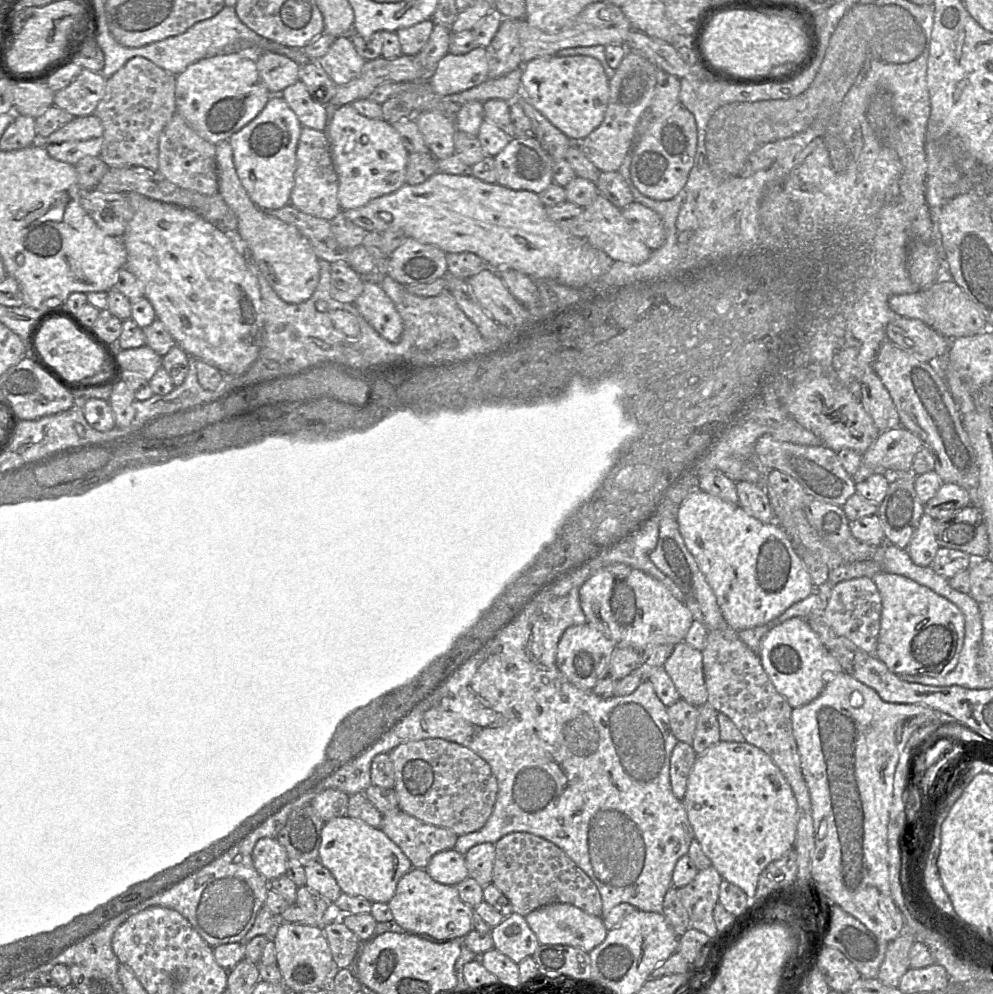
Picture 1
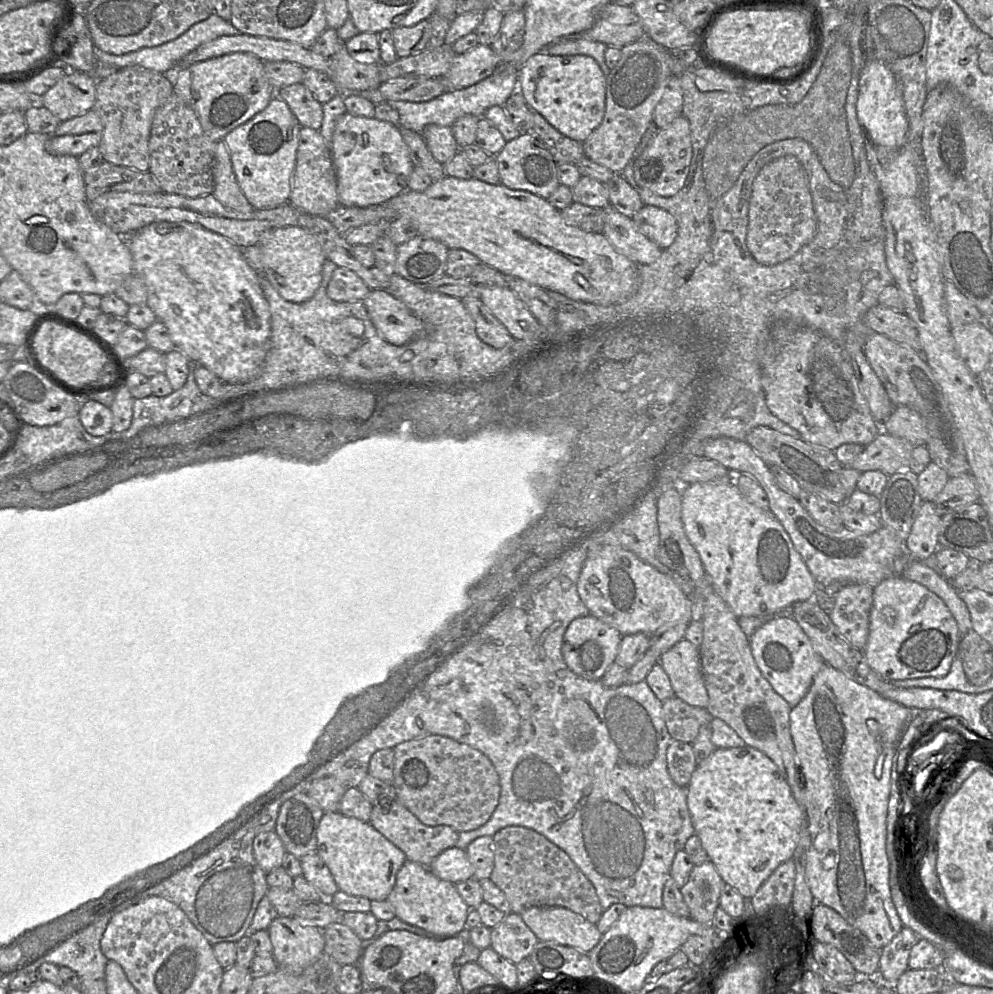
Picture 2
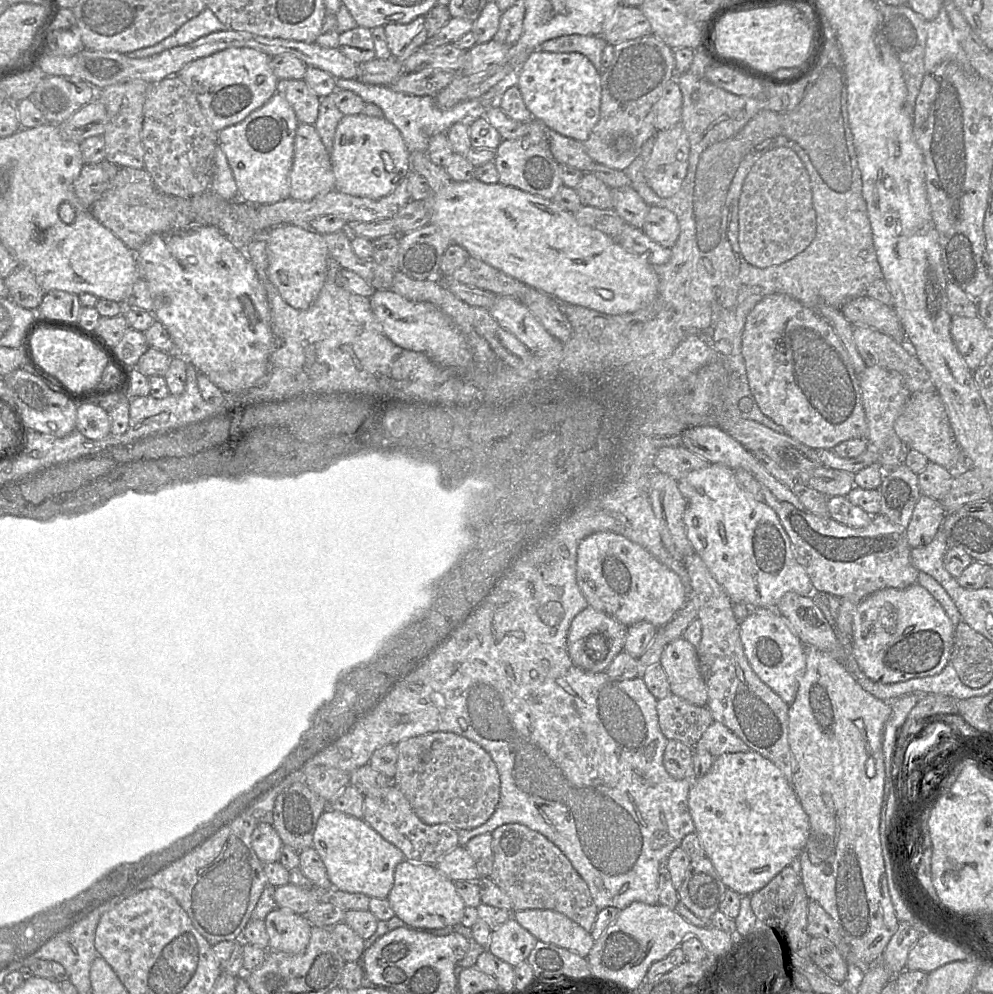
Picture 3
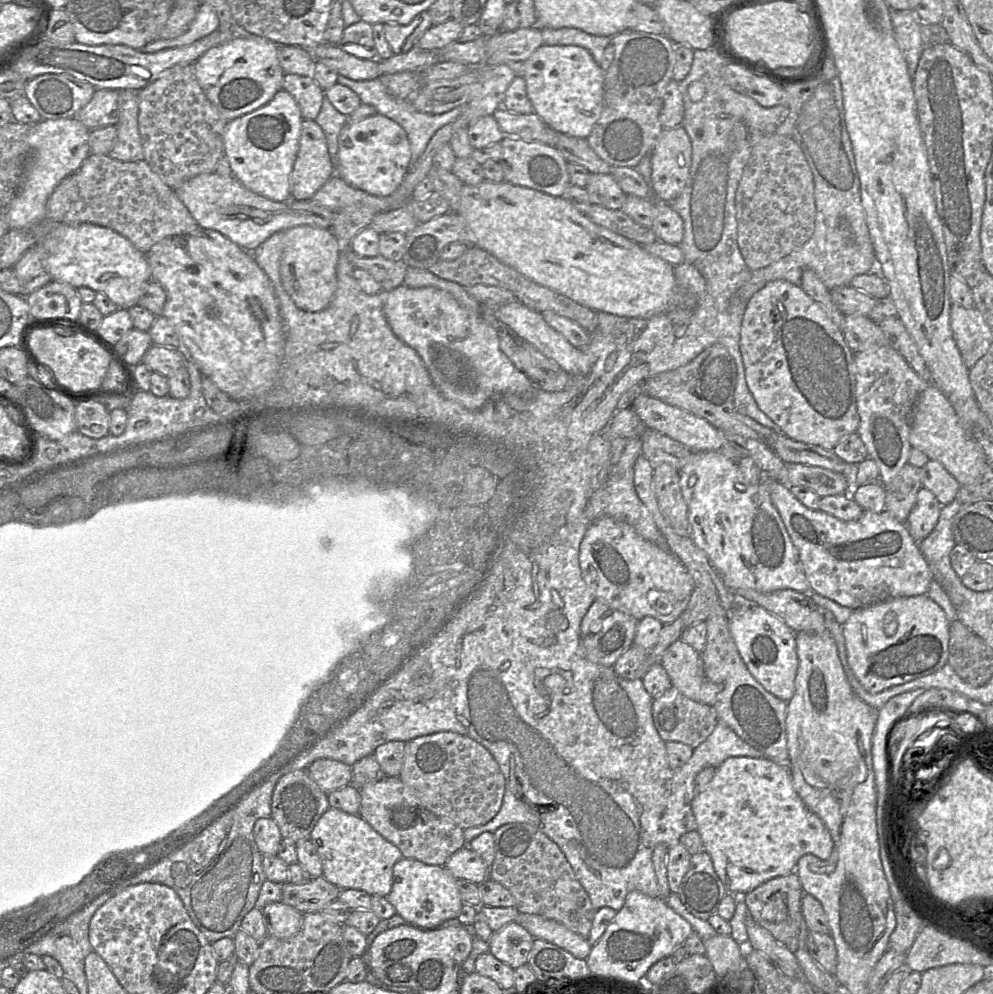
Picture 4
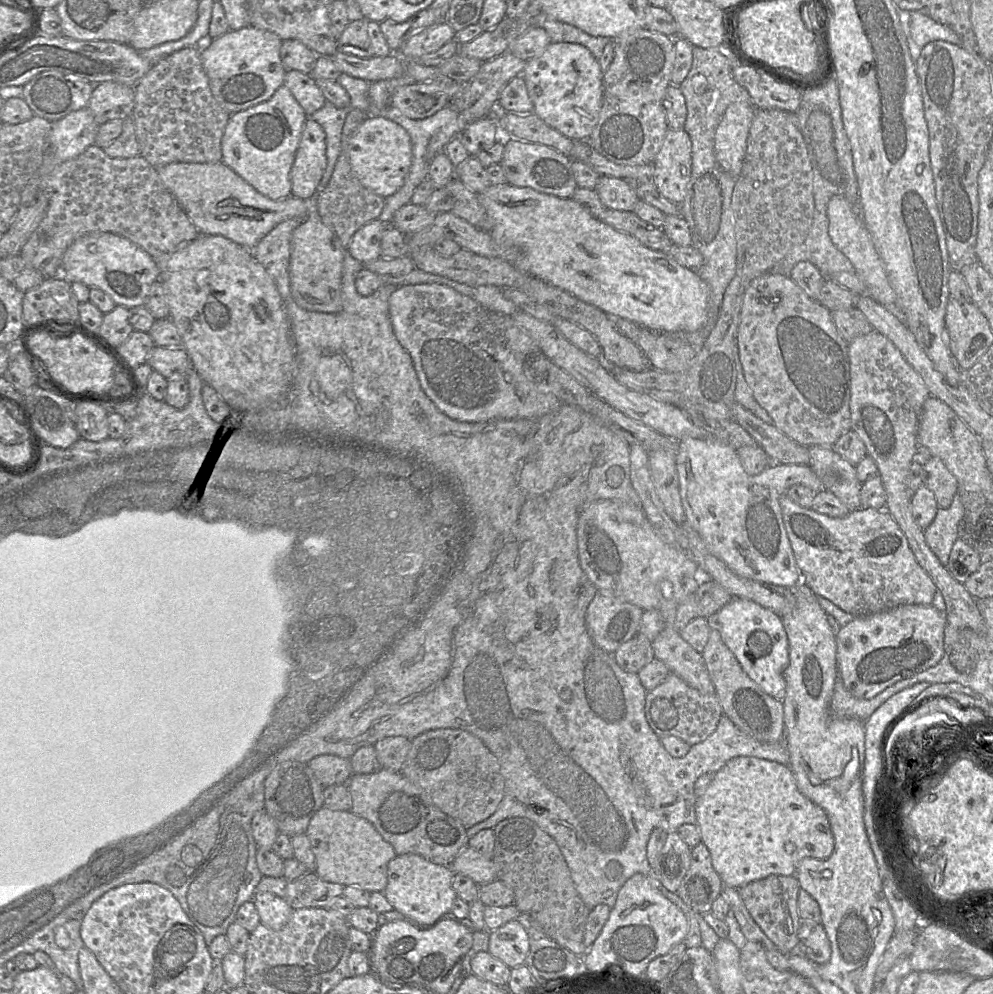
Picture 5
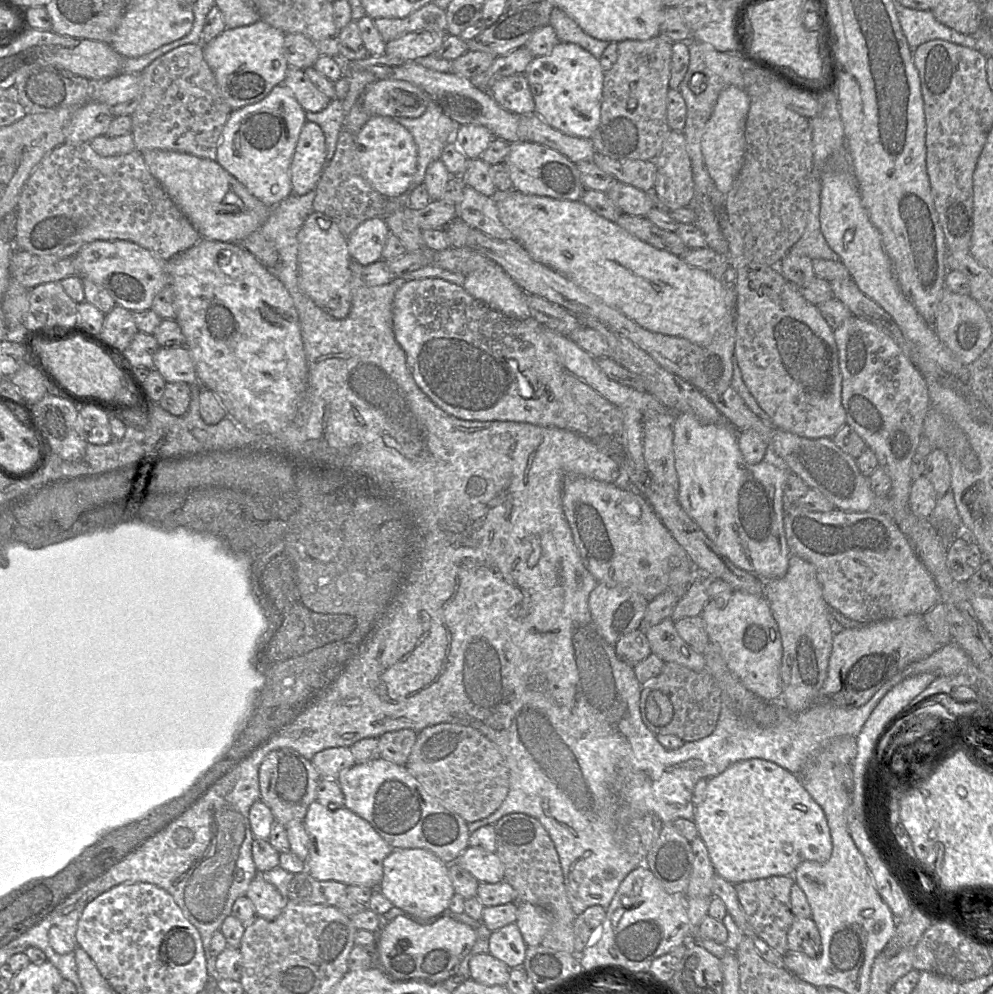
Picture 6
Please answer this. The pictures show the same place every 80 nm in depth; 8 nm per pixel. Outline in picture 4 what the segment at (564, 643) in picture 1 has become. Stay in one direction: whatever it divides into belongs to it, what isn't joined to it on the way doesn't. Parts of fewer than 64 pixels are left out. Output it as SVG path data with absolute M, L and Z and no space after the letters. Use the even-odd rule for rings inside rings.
M595 599L580 623L580 641L583 655L593 663L613 666L618 657L633 644L637 624L638 620L634 617Z

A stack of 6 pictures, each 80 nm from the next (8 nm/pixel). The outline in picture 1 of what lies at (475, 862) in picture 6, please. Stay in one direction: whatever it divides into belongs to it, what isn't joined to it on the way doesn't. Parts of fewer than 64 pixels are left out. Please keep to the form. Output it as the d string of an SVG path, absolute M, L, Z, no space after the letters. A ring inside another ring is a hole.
M454 848L436 853L425 870L436 882L451 886L468 877L465 856Z

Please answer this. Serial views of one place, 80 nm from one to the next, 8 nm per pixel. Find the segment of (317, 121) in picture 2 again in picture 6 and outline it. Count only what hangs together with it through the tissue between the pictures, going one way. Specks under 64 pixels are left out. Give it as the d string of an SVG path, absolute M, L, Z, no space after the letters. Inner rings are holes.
M288 67L283 84L289 88L305 111L319 112L331 100L310 81L302 69Z

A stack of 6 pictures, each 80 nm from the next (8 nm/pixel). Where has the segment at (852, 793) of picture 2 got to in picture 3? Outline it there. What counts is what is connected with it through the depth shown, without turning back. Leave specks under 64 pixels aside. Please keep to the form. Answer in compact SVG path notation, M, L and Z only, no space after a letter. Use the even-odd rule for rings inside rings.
M812 646L804 648L806 669L788 712L793 790L810 825L808 841L797 859L800 882L809 899L819 903L838 924L858 959L866 964L875 964L880 961L886 945L899 926L888 890L879 831L885 785L882 742L892 704L865 691L829 654Z

